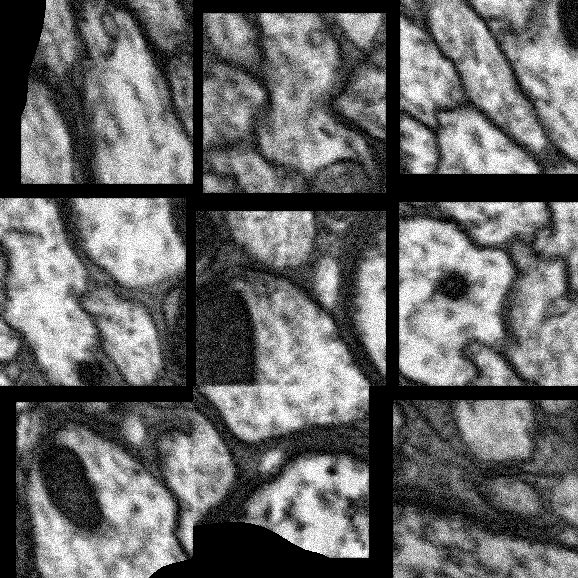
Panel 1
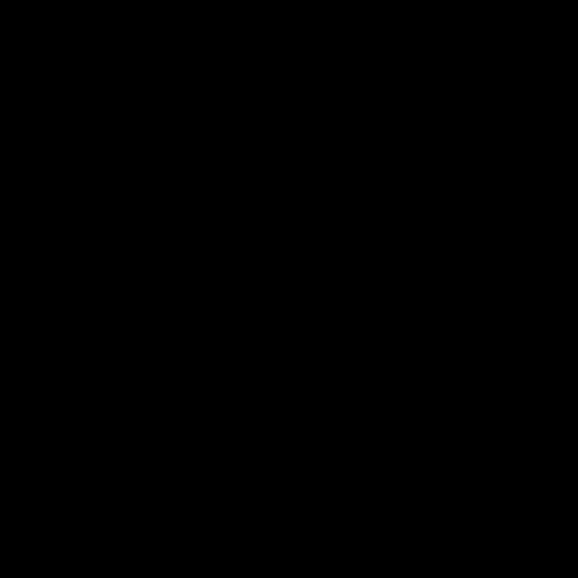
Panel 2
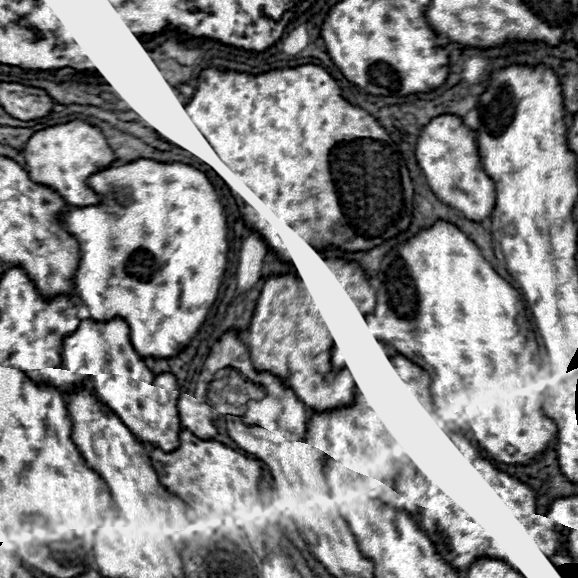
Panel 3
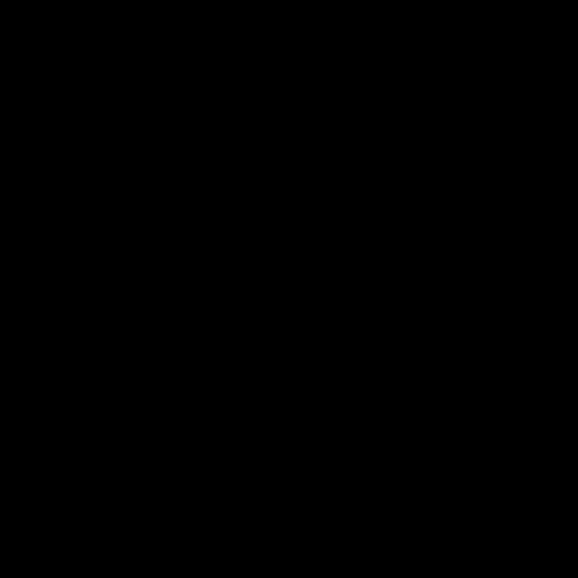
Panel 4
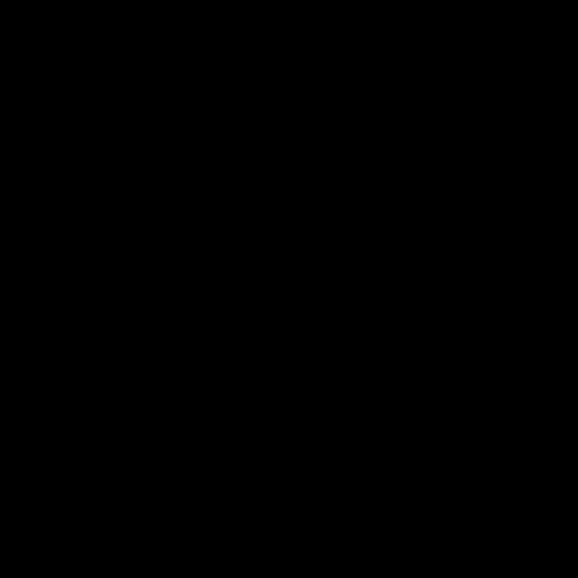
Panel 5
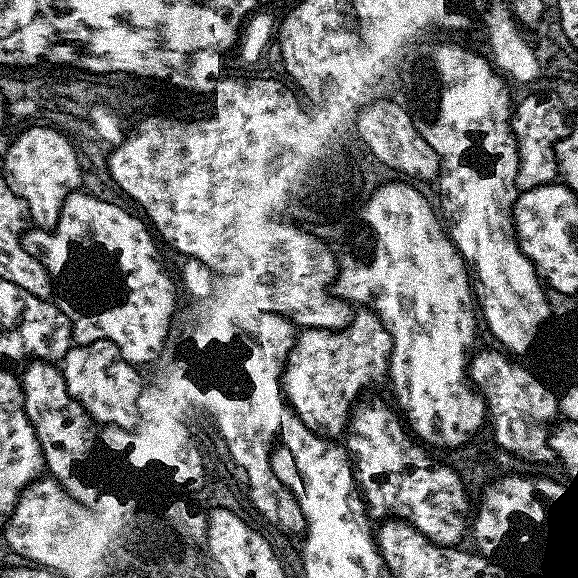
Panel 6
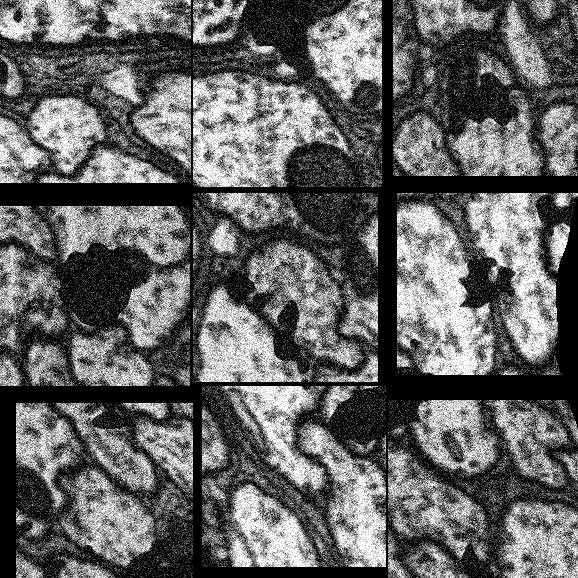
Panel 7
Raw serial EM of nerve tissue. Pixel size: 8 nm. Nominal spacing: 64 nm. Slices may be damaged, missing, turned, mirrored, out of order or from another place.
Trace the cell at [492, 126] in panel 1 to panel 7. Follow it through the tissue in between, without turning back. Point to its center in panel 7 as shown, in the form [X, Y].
[120, 378]

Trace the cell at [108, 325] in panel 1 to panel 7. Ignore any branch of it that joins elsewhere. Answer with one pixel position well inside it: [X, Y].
[418, 144]

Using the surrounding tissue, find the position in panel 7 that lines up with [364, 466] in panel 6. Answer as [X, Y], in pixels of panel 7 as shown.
[394, 505]

